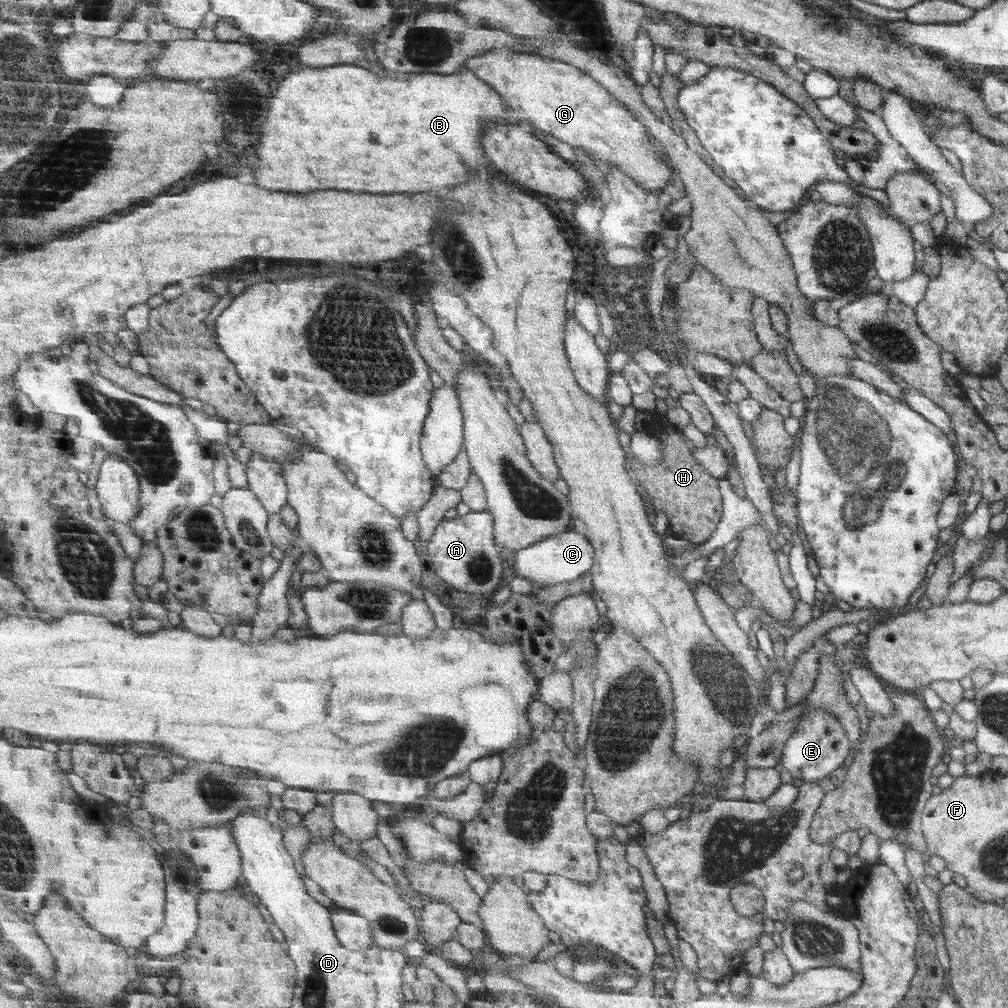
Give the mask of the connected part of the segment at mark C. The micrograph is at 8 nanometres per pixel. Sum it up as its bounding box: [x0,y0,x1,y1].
[515,530,596,587]

